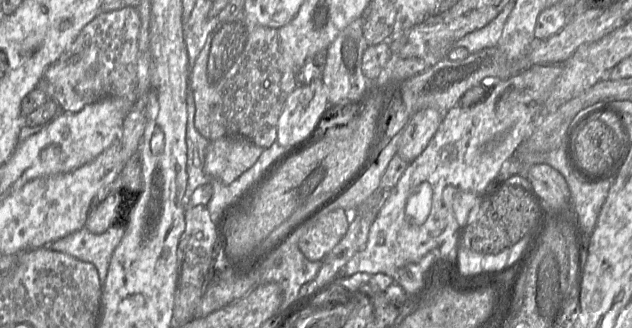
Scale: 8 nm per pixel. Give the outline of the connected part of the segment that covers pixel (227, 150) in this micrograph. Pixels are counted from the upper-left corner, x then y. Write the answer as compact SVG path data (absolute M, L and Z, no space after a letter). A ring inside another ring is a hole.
M224 137L207 147L204 171L224 184L230 184L257 161L264 148L244 137Z

